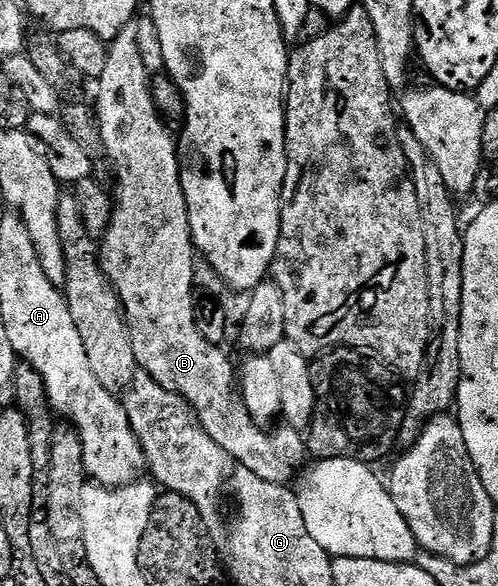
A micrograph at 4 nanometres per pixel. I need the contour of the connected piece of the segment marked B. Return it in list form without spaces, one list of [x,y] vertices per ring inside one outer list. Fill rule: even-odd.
[[[135,24],[122,27],[120,34],[110,42],[106,67],[97,85],[100,86],[96,89],[94,100],[96,121],[100,125],[107,160],[116,164],[112,218],[98,245],[100,269],[108,276],[124,304],[124,318],[132,333],[136,364],[155,381],[162,383],[166,391],[174,391],[190,403],[192,410],[200,417],[200,426],[210,435],[210,439],[214,439],[214,443],[218,443],[218,447],[222,447],[222,451],[232,456],[239,468],[248,469],[258,475],[258,479],[266,479],[266,483],[288,485],[295,482],[306,465],[305,438],[291,427],[269,431],[256,425],[238,396],[238,373],[236,369],[232,370],[231,359],[223,353],[225,350],[221,346],[211,345],[202,339],[198,331],[197,294],[192,293],[198,254],[192,243],[186,195],[180,182],[178,141],[175,136],[172,138],[168,130],[171,128],[154,107],[150,74],[146,63],[142,63],[140,31]]]

